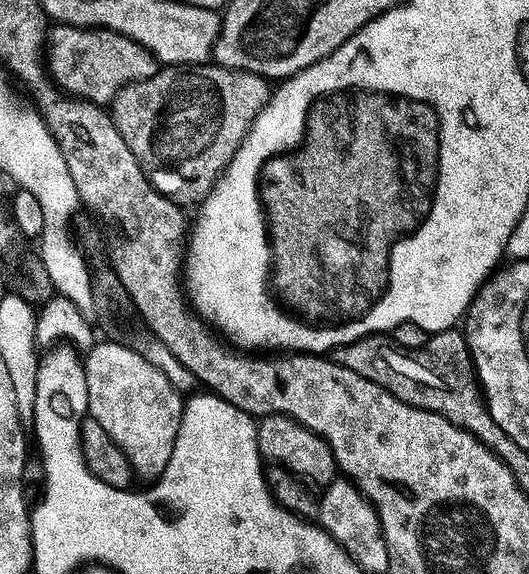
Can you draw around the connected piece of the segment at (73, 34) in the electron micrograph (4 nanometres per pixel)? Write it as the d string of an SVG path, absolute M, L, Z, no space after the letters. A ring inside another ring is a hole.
M65 24L51 29L46 64L51 79L69 97L99 106L108 106L123 88L131 89L135 85L145 84L158 75L156 57L138 42L117 32L105 32L99 28L71 28Z

